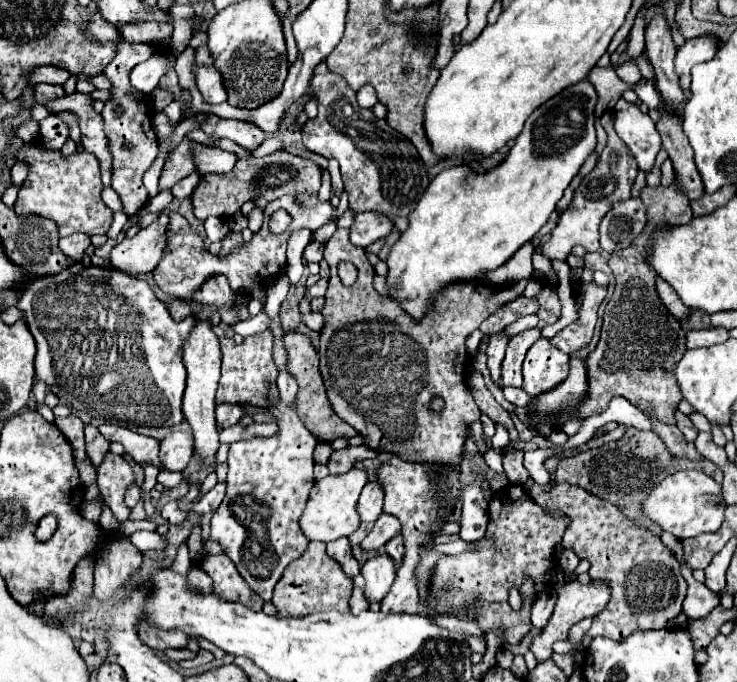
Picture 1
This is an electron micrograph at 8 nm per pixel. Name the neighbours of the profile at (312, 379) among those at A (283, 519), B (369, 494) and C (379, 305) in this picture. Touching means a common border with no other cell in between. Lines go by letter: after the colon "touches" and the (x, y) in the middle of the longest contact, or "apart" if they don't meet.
A: touches (297, 390)
B: apart
C: touches (329, 398)

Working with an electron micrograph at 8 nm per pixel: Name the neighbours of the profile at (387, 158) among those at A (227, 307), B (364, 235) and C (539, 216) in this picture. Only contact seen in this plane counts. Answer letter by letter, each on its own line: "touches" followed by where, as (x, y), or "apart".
A: apart
B: touches (381, 213)
C: touches (415, 206)

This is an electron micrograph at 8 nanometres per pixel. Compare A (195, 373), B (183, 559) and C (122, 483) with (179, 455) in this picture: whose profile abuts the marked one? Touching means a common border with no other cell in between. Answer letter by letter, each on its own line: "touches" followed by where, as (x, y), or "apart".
A: touches (192, 442)
B: apart
C: apart

